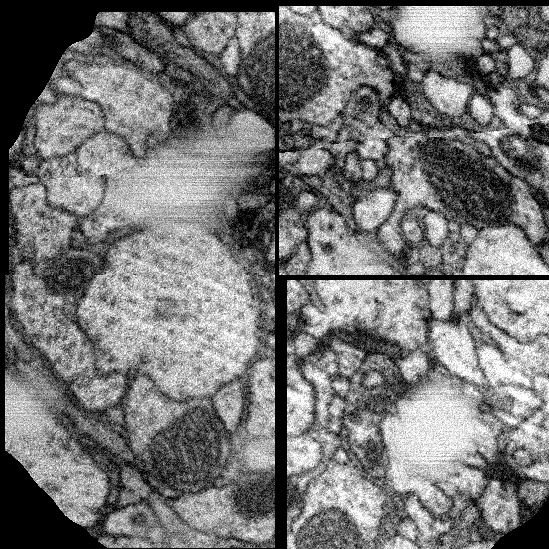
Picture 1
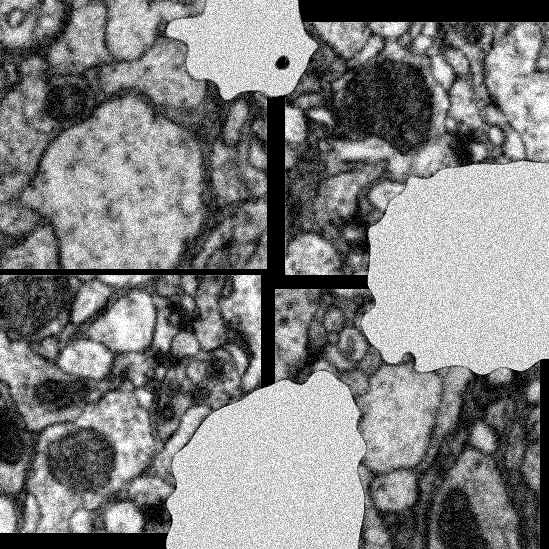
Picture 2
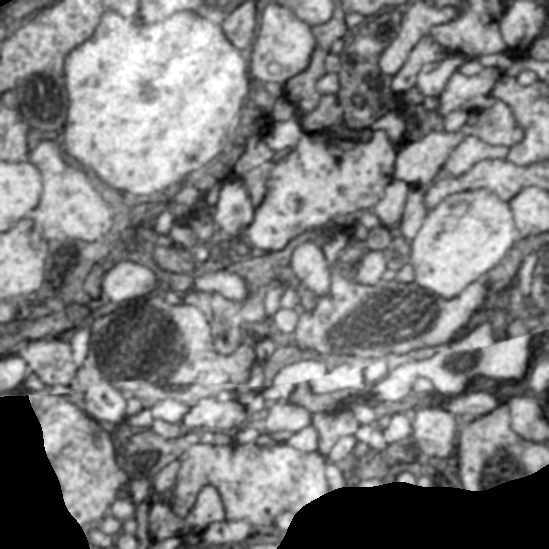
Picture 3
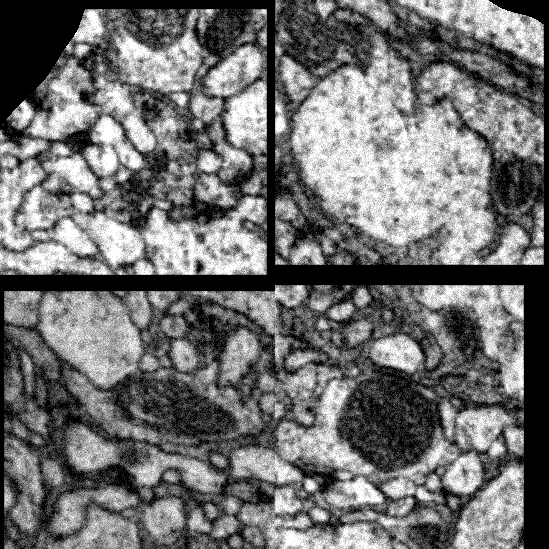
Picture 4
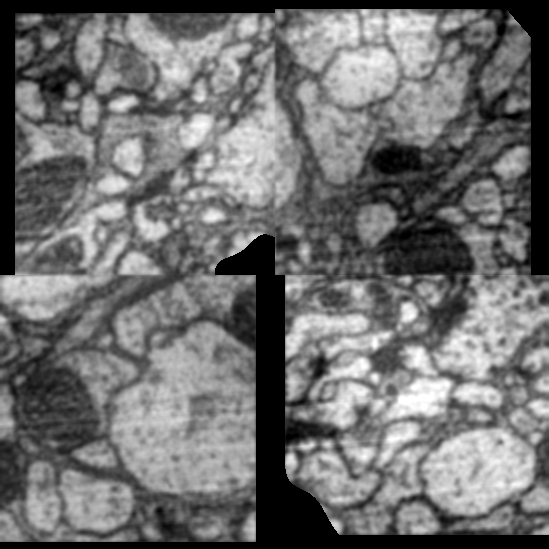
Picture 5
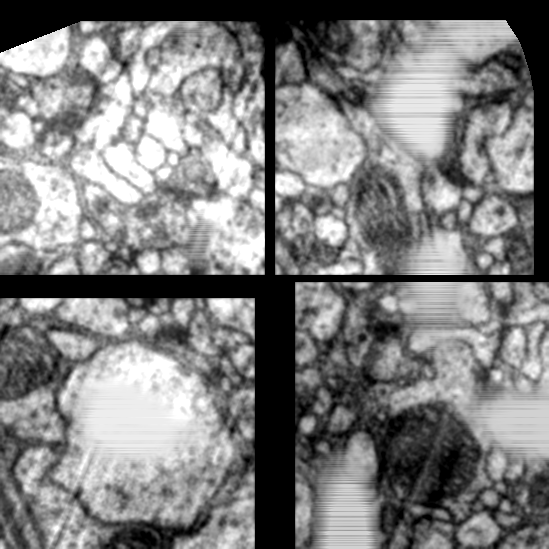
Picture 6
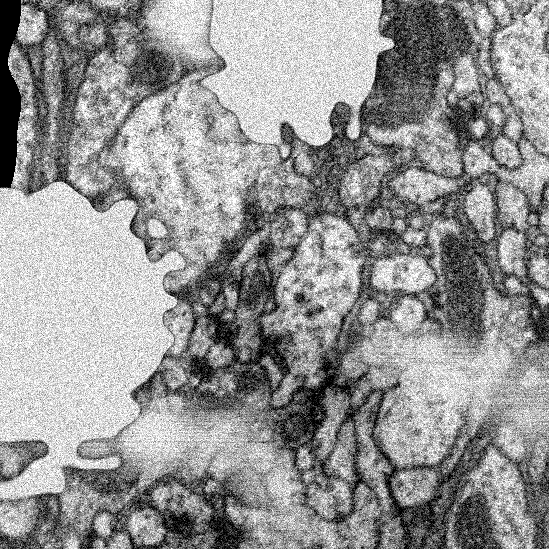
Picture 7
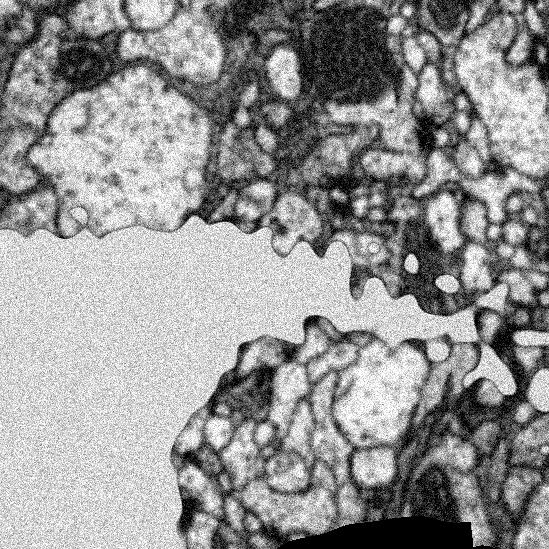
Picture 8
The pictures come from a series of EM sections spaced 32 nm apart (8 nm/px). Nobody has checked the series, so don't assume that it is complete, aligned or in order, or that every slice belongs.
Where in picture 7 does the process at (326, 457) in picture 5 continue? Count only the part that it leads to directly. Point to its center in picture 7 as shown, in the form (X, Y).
(356, 535)

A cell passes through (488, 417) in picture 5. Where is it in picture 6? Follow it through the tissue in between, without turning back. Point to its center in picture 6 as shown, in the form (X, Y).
(289, 185)

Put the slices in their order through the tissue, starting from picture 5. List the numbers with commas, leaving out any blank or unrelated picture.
5, 1, 3, 4, 6, 8, 2, 7

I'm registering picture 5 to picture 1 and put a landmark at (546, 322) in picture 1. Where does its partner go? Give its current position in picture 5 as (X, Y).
(435, 492)

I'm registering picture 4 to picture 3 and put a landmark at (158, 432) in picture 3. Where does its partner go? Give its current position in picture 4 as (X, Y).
(410, 508)

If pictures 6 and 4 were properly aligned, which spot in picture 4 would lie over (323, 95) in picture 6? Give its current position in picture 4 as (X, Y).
(50, 344)

